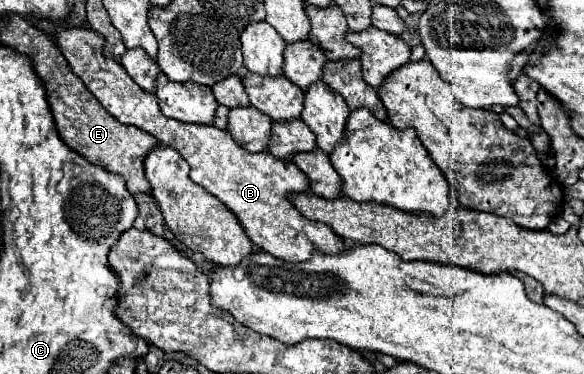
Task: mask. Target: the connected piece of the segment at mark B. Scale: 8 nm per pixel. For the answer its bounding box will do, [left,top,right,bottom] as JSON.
[55,26,345,262]

